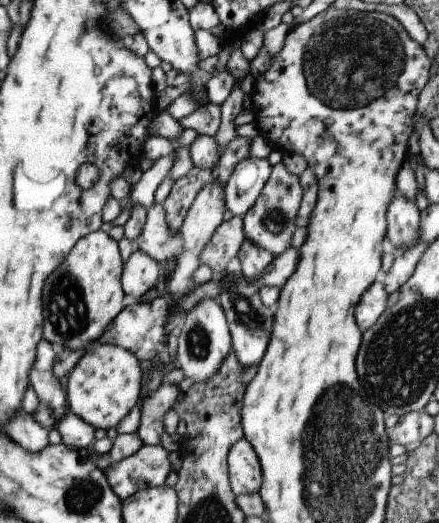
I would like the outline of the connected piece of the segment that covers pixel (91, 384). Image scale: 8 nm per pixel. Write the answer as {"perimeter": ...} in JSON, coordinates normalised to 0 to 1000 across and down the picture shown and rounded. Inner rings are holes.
{"perimeter":[[[237,658],[212,660],[173,694],[169,706],[153,717],[153,769],[159,788],[189,801],[200,813],[216,820],[246,822],[251,816],[264,818],[269,809],[301,786],[301,778],[319,772],[319,744],[323,744],[323,706],[319,706],[317,686],[278,662]]]}

